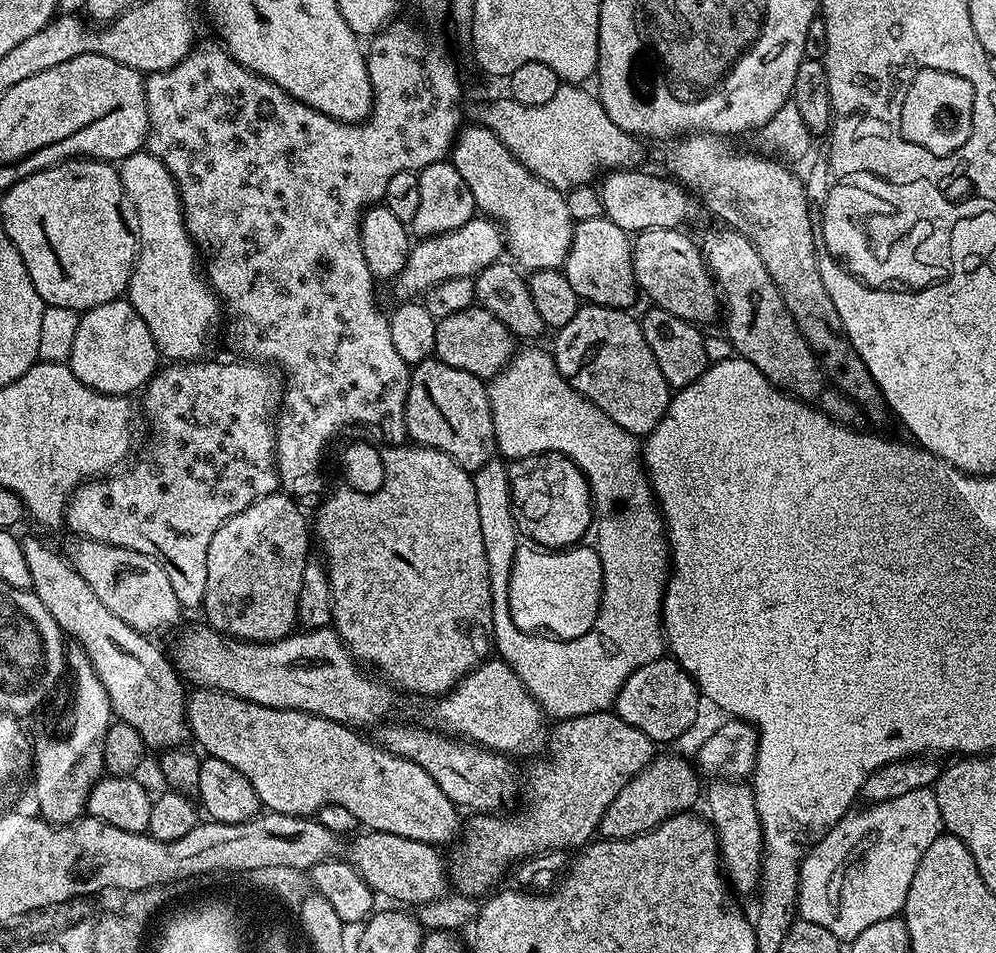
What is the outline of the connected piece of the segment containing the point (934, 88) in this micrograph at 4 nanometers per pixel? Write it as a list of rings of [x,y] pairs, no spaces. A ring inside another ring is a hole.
[[[924,67],[911,80],[910,88],[906,92],[906,99],[902,104],[902,116],[899,119],[900,133],[904,141],[914,142],[916,146],[922,146],[923,149],[929,150],[936,157],[946,157],[966,144],[966,140],[970,138],[970,130],[972,129],[974,94],[973,87],[966,78],[955,72],[942,71],[940,68]],[[944,112],[952,112],[954,116],[953,132],[946,132],[940,122],[940,118]]]

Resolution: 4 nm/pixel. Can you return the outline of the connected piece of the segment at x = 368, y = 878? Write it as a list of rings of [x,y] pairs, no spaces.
[[[371,830],[361,831],[353,835],[348,844],[346,859],[349,864],[362,874],[366,886],[370,886],[373,893],[389,896],[392,900],[397,900],[400,906],[419,906],[436,900],[439,896],[445,895],[450,888],[450,877],[446,871],[446,860],[439,856],[437,849],[426,842],[414,842],[414,838],[398,838],[398,834],[386,834],[385,832],[374,832]]]

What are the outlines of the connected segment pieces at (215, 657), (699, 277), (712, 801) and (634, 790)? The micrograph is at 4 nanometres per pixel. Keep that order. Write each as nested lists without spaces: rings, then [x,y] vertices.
[[[207,626],[188,628],[177,638],[176,649],[170,652],[170,659],[177,673],[189,685],[192,683],[192,686],[201,688],[216,688],[219,692],[249,700],[258,706],[309,712],[357,730],[365,730],[364,728],[368,727],[371,729],[391,717],[388,715],[392,712],[393,689],[379,679],[371,680],[364,673],[367,671],[361,667],[356,657],[342,642],[336,629],[331,626],[296,630],[291,636],[272,640],[269,644],[259,644],[253,640],[236,640],[233,636],[225,636],[224,633]]]
[[[647,228],[644,232],[635,233],[632,241],[632,265],[637,289],[652,299],[655,307],[666,310],[670,314],[678,314],[678,318],[691,320],[697,326],[704,326],[707,320],[717,319],[722,304],[718,299],[718,289],[712,273],[708,271],[708,263],[704,261],[701,245],[696,244],[680,228]]]
[[[716,778],[707,785],[707,819],[716,830],[716,841],[720,844],[722,871],[737,897],[757,895],[760,888],[760,865],[764,858],[764,831],[758,818],[756,793],[751,783],[744,780]]]
[[[663,754],[657,755],[652,759],[652,761],[620,791],[618,798],[614,798],[614,802],[610,802],[610,806],[606,812],[602,814],[602,820],[598,829],[599,835],[605,840],[629,840],[632,836],[641,836],[642,833],[656,828],[663,820],[669,820],[671,816],[679,816],[687,813],[689,810],[695,809],[692,807],[695,806],[696,799],[698,799],[699,796],[701,799],[702,784],[700,788],[701,777],[698,775],[693,761],[691,759],[688,760],[683,760],[680,756],[663,756]]]

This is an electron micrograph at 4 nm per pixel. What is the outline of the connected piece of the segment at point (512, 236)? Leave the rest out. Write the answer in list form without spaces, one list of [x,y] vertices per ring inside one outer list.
[[[461,127],[452,145],[450,163],[462,174],[466,186],[470,186],[477,209],[500,225],[507,255],[521,269],[532,272],[563,269],[572,245],[574,219],[561,189],[526,170],[488,128]]]

